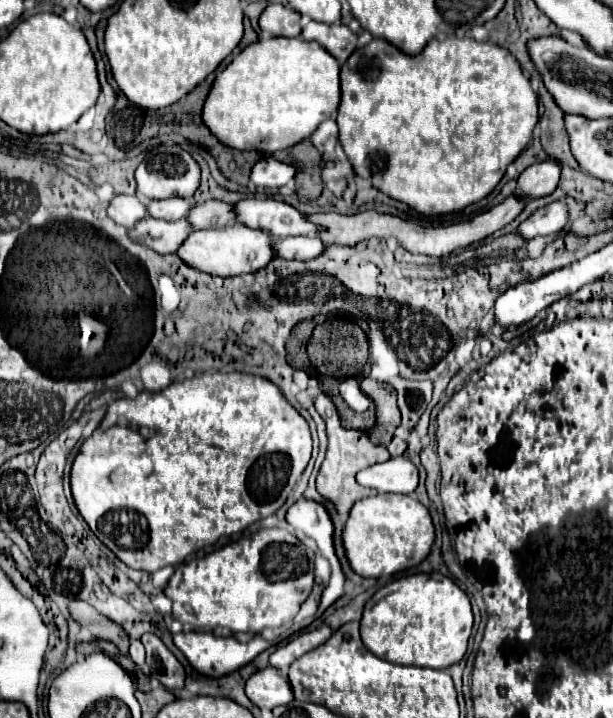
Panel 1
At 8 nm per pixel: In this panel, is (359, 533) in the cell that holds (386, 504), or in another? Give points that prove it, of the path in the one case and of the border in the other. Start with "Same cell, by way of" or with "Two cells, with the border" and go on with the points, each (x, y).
Same cell, by way of (369, 513)

